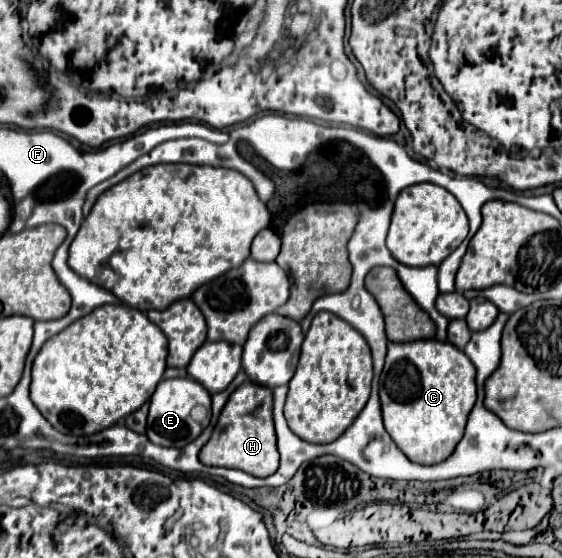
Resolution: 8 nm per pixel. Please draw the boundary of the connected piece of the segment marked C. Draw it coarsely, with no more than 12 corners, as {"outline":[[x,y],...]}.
{"outline":[[437,339],[389,343],[379,395],[413,463],[455,451],[475,365]]}

